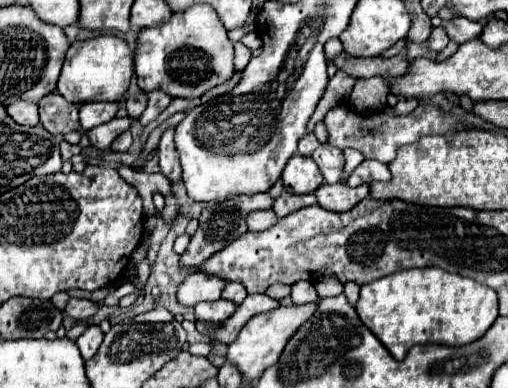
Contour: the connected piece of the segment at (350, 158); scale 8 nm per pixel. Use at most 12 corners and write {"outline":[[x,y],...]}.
{"outline":[[346,149],[342,181],[356,169],[364,159],[360,151]]}

